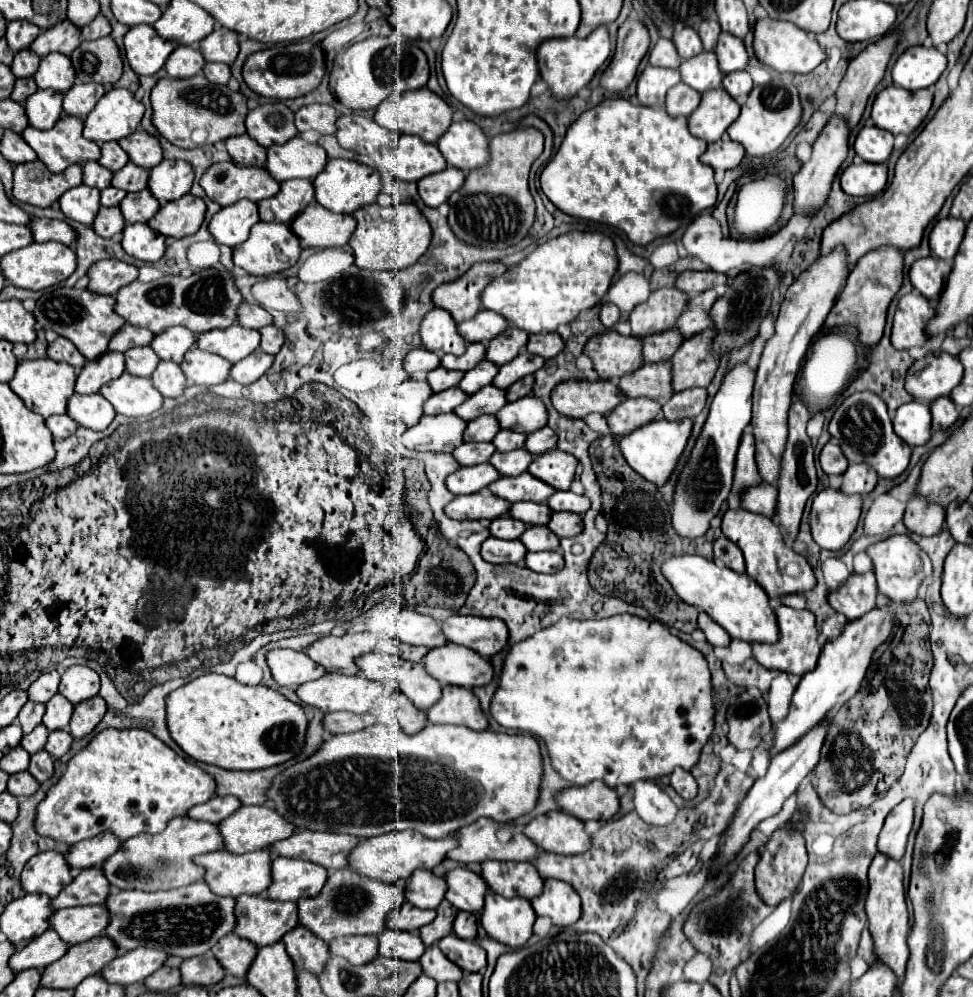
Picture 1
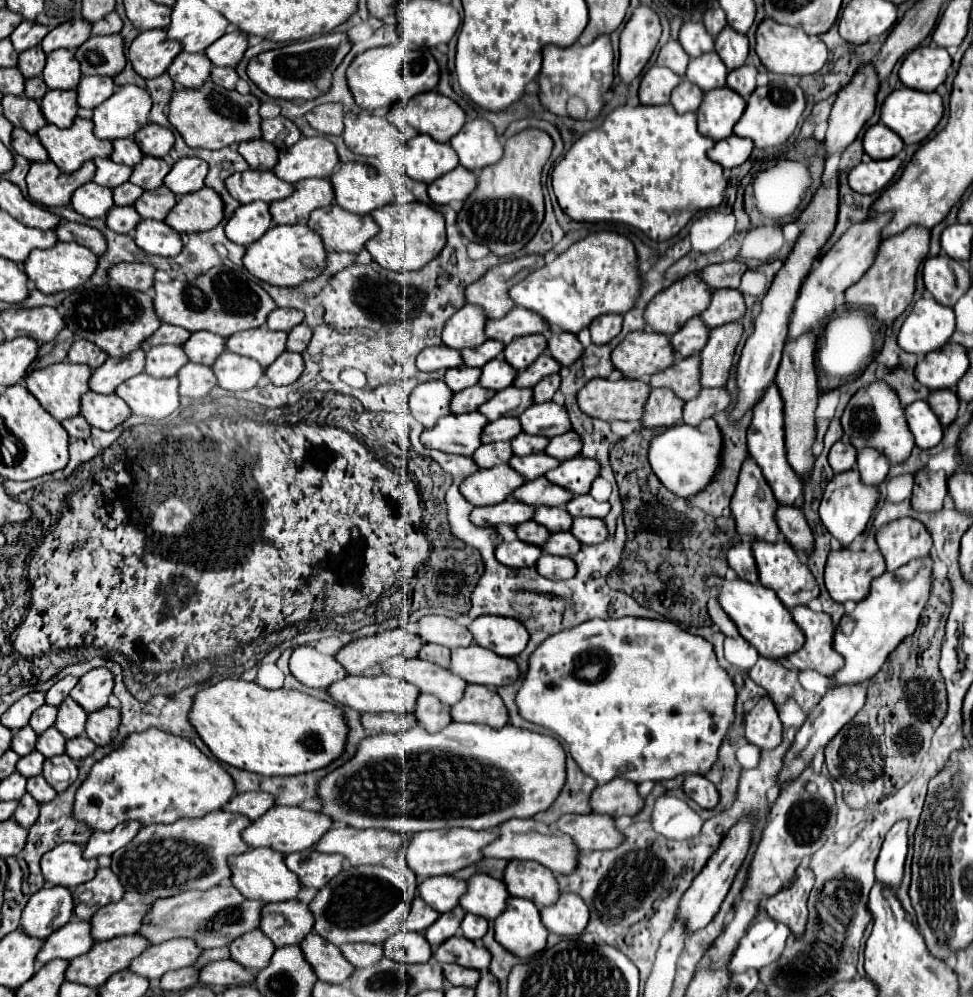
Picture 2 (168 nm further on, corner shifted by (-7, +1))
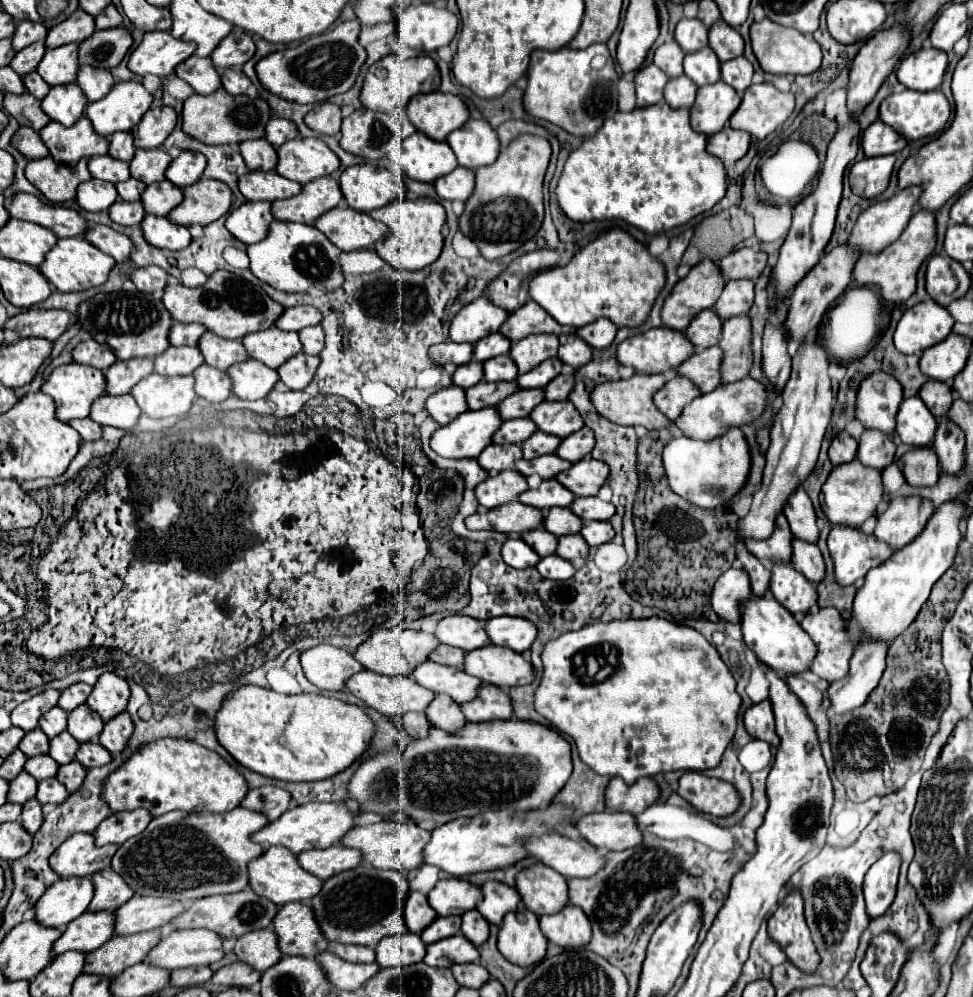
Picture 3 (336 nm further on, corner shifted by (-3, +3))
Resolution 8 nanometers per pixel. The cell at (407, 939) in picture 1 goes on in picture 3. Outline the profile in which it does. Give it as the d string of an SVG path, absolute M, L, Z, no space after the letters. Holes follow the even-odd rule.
M417 933L383 937L375 947L379 967L407 967L419 963L423 961L425 951L427 947Z

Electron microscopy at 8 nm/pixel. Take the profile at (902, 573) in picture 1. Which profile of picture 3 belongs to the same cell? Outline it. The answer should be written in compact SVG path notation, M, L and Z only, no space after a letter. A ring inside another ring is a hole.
M895 497L889 507L877 517L875 537L887 543L893 551L903 549L925 529L933 515L933 505L919 497Z

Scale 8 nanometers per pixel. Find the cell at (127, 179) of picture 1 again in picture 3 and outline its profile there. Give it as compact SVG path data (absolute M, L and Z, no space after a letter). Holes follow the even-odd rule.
M137 149L131 161L131 177L143 181L145 185L159 183L165 179L165 169L169 163L171 157L163 149Z

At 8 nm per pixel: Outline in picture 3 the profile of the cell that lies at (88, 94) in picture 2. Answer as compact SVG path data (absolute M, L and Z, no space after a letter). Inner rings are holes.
M85 65L77 71L77 85L83 89L87 101L93 103L93 101L99 101L101 97L105 97L107 91L111 91L111 87L115 85L115 81L107 69L97 69L97 67Z

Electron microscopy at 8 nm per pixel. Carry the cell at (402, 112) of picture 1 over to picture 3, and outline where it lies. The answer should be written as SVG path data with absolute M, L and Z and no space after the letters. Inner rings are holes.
M441 91L413 97L405 109L415 129L435 141L445 141L453 129L459 129L469 119L465 103L457 95Z

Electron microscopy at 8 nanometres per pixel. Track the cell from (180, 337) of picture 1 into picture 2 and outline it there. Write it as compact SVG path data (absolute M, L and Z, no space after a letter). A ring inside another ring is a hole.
M197 331L197 333L191 333L183 349L187 351L191 361L213 365L215 359L225 351L225 339L209 331Z

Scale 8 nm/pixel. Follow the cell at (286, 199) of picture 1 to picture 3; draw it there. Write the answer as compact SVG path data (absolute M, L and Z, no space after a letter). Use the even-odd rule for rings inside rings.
M333 175L317 177L303 185L301 193L291 199L273 203L273 217L277 221L313 223L321 213L333 209L343 199L339 183Z

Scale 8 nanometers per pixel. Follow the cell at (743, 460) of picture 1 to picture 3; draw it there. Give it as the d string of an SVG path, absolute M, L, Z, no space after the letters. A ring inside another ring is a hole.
M783 513L775 519L775 529L769 539L765 541L755 541L755 539L743 539L743 545L761 561L765 563L779 563L779 561L789 561L791 557L791 531L787 525L787 519Z

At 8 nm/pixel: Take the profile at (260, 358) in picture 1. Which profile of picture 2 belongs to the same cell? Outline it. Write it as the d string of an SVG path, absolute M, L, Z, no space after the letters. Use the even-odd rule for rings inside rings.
M285 351L283 355L279 355L279 359L267 367L267 377L271 379L273 385L291 385L295 383L295 379L301 377L305 365L303 365L303 355L299 353L291 353Z

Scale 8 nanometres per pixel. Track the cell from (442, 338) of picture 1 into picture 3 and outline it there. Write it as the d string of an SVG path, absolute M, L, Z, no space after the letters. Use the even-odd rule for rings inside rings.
M479 297L465 305L451 321L449 337L455 343L475 343L489 333L495 333L505 321L507 311L491 305L487 297Z

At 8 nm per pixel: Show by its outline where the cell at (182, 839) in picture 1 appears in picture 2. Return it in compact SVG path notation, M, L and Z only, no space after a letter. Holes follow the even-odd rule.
M215 811L203 819L179 819L169 825L145 825L127 847L113 853L111 871L127 891L137 891L151 901L181 891L207 891L231 879L227 857L249 849L241 839L241 831L249 825L247 817L229 811Z

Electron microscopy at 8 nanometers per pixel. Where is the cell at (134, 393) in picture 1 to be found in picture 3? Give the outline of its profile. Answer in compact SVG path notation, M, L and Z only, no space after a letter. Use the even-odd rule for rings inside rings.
M151 373L131 389L131 395L141 413L153 419L181 417L191 409L195 399L193 377L165 377Z

